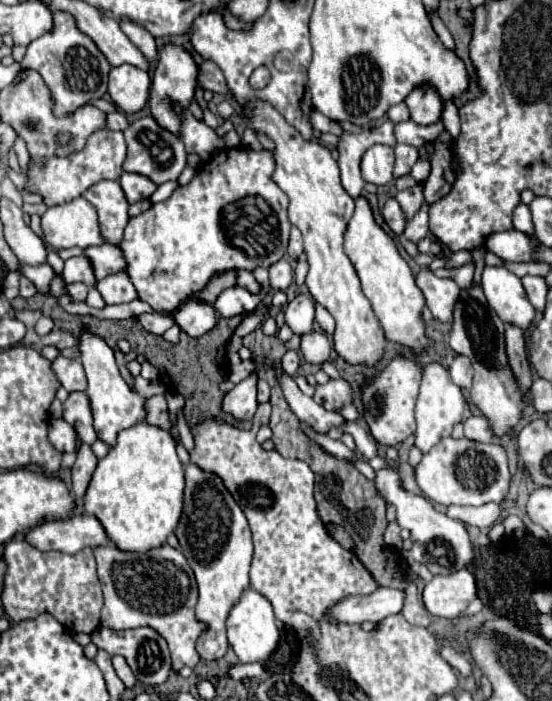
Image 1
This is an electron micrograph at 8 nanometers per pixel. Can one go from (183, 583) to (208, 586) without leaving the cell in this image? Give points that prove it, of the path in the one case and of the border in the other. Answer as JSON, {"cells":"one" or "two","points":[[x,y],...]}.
{"cells":"two","points":[[198,585],[198,599]]}

